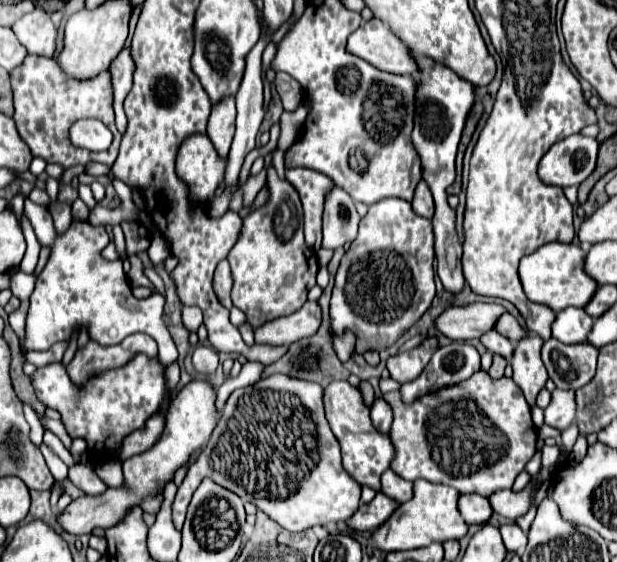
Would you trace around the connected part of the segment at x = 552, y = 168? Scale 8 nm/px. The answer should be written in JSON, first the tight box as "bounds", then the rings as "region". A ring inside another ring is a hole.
{"bounds":[538,135,600,187],"region":[[[570,135],[564,141],[552,145],[542,157],[538,175],[544,183],[570,187],[580,185],[594,169],[600,143],[594,137]]]}

